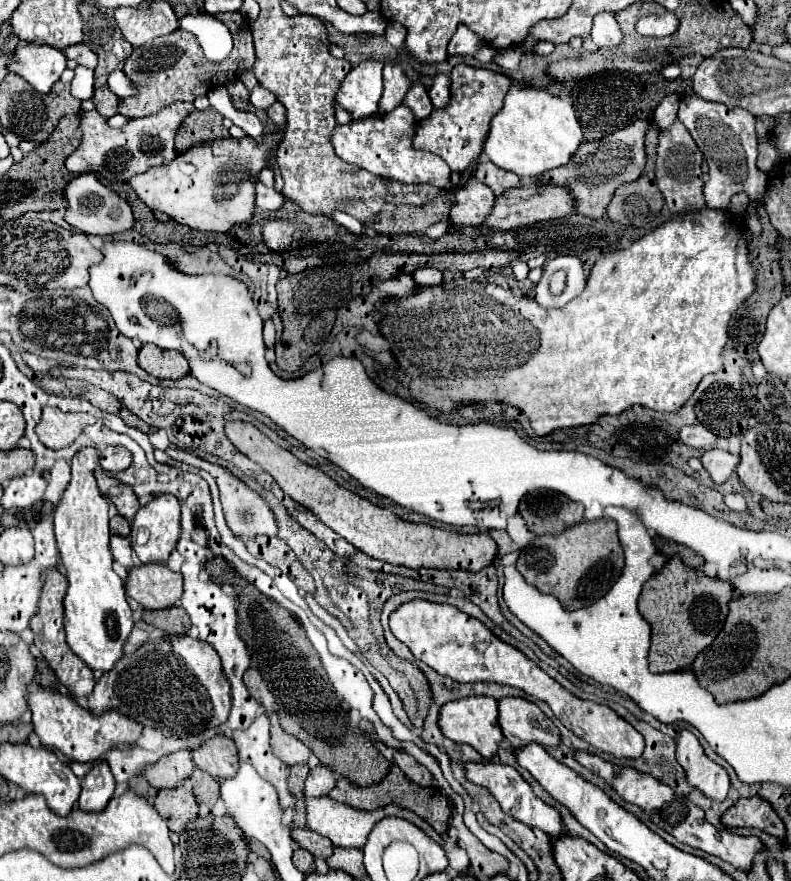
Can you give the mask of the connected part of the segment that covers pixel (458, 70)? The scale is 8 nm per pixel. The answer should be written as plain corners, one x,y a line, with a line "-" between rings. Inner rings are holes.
467,64
455,66
451,72
451,80
453,80
451,104
447,108
433,110
427,122
419,122
413,146
417,150
427,150
441,156
453,172
463,172
471,162
479,160
483,140
489,132
489,122
503,108
503,98
513,80
505,74
483,68
471,68

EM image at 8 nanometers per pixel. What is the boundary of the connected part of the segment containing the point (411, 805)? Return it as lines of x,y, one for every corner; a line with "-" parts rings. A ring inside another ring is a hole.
397,764
391,766
389,774
375,786
367,786
367,788
359,788
355,784
351,784
347,778
339,778
337,780
337,786
331,790
329,794
333,800
341,802
341,804
347,804
351,808
357,808
357,810
377,810
377,808
383,808
387,804
397,804
401,808
407,808
411,812
415,812
419,818
427,820
439,834
447,834
449,830
449,816
451,816
451,808
449,808
449,800
435,788
421,788
417,786
415,782
411,782
401,770

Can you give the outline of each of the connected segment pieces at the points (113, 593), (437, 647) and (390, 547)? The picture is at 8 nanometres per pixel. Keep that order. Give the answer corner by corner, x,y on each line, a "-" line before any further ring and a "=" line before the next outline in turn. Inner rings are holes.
83,448
73,456
71,482
55,508
55,538
67,572
69,590
65,596
65,632
69,648
91,668
109,672
123,656
123,646
133,628
125,584
113,572
109,550
109,502
95,486
93,470
99,466
99,450
=
411,600
399,606
389,618
391,632
409,646
413,656
437,674
449,676
455,682
497,682
519,688
537,700
549,704
553,714
561,720
565,728
589,742
591,746
615,756
615,758
639,758
645,748
643,736
621,716
617,716
609,706
581,700
567,692
559,682
547,676
535,662
531,662
523,652
499,640
489,628
485,628
477,618
457,610
449,604
435,604
427,600
=
229,422
225,426
229,440
253,462
257,462
265,472
269,472
285,494
289,494
295,502
309,508
323,524
333,528
339,536
351,542
357,550
389,562
401,564
407,568
443,568
443,570
469,570
477,572
483,566
489,566
497,556
495,540
483,534
457,534
441,528
433,528
429,524
405,522
397,514
371,504
369,500
341,488
331,476
321,472
315,466
305,464
289,450
281,448
273,440
269,440
263,432
259,432
253,424
247,422
-
405,552
405,554
403,554

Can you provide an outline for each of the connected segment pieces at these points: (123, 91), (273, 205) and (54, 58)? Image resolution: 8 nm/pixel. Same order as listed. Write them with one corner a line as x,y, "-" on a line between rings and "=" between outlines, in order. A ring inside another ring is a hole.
113,70
107,78
107,86
113,94
117,94
119,98
125,98
125,96
131,96
135,92
135,86
131,88
131,82
127,82
127,76
121,72
121,70
=
261,182
257,184
257,208
263,210
279,210
283,208
285,198
281,196
281,192
277,192
275,188
267,188
=
19,44
7,62
7,70
11,74
19,74
41,94
51,92
51,86
61,78
65,68
65,54
41,44

